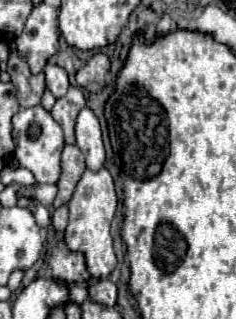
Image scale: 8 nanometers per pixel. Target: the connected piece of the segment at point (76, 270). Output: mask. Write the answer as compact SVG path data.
M59 241L55 245L47 263L51 267L53 279L57 279L57 281L65 281L65 283L89 281L89 271L85 267L85 257L81 253L71 253L63 241Z

